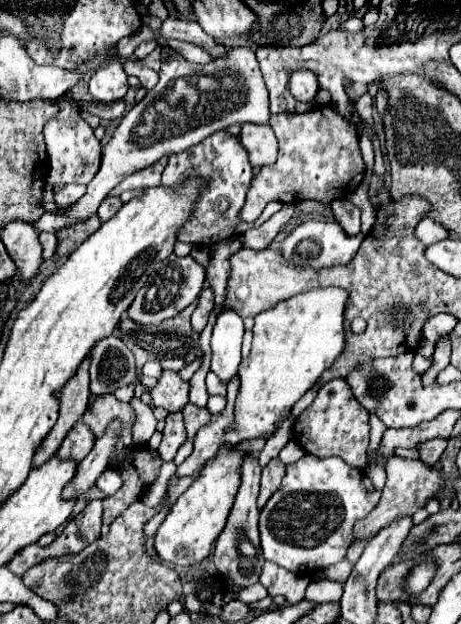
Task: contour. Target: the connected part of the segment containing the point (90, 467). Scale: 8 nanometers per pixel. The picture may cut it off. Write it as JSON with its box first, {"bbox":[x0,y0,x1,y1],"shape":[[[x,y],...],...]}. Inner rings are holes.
{"bbox":[62,421,120,501],"shape":[[[112,421],[110,427],[106,429],[104,437],[100,437],[96,441],[96,445],[92,447],[92,451],[78,463],[76,475],[72,477],[72,481],[62,491],[64,501],[78,499],[78,497],[82,497],[84,493],[88,493],[94,487],[98,475],[108,467],[108,457],[112,455],[118,429],[120,429],[120,423]]]}

